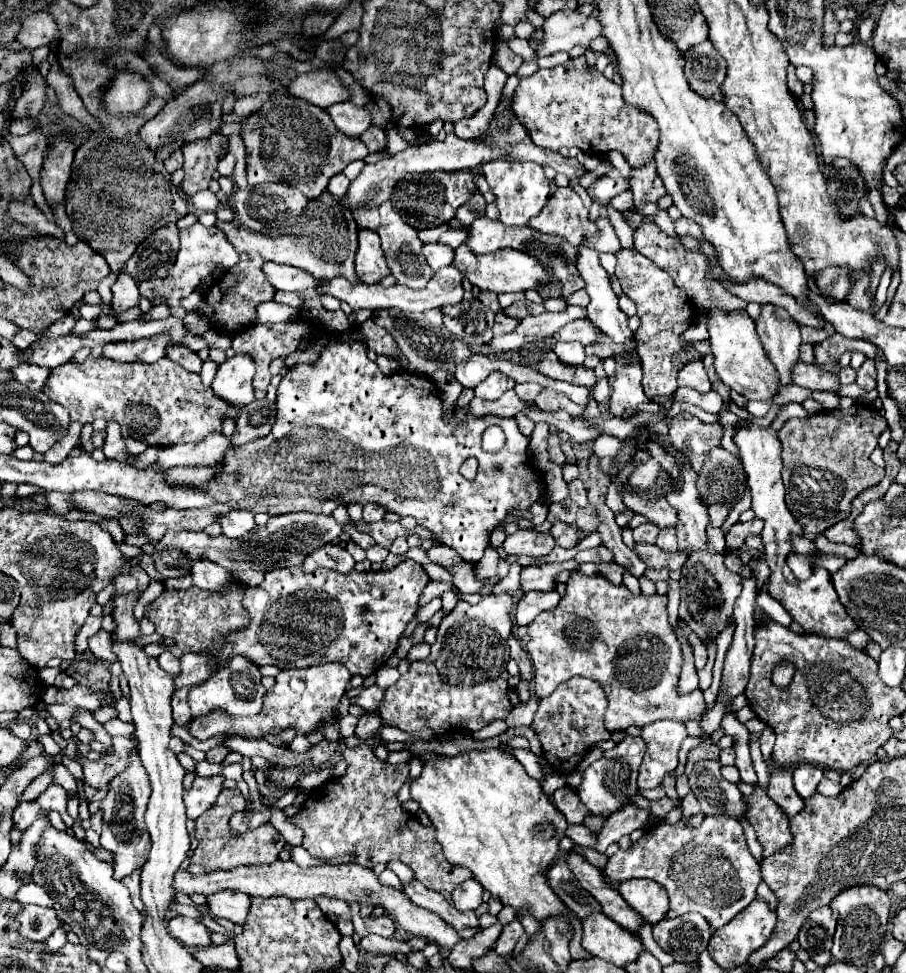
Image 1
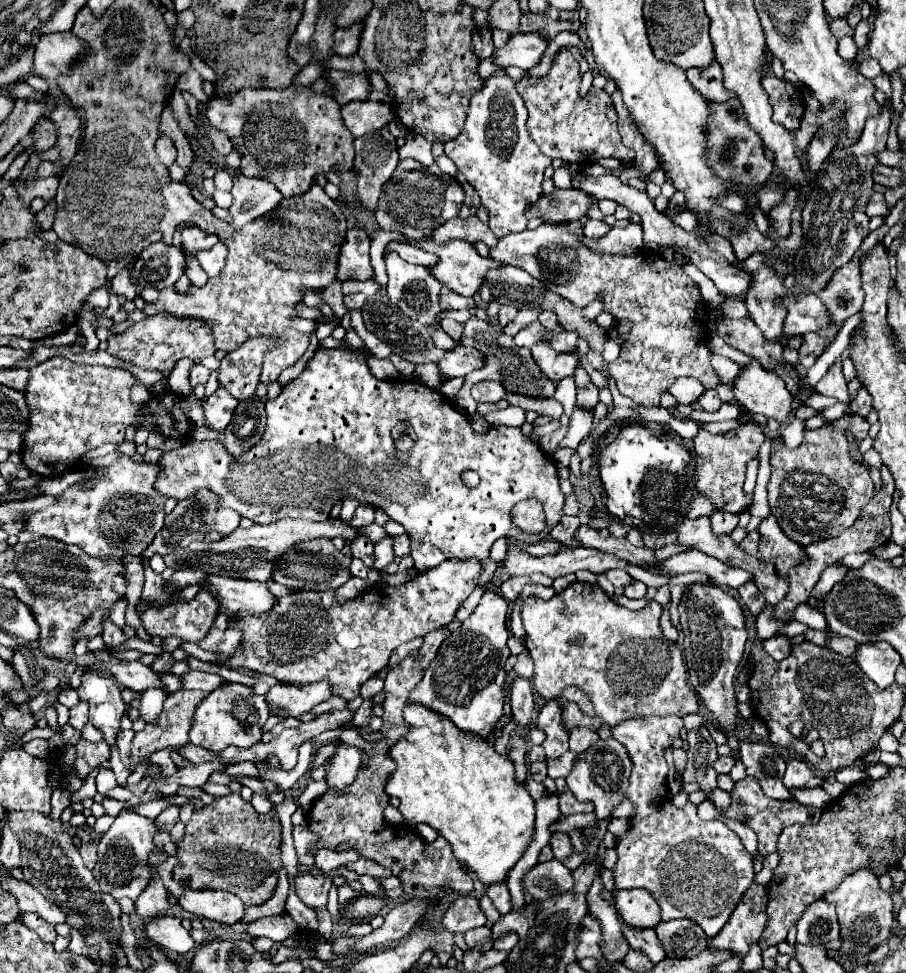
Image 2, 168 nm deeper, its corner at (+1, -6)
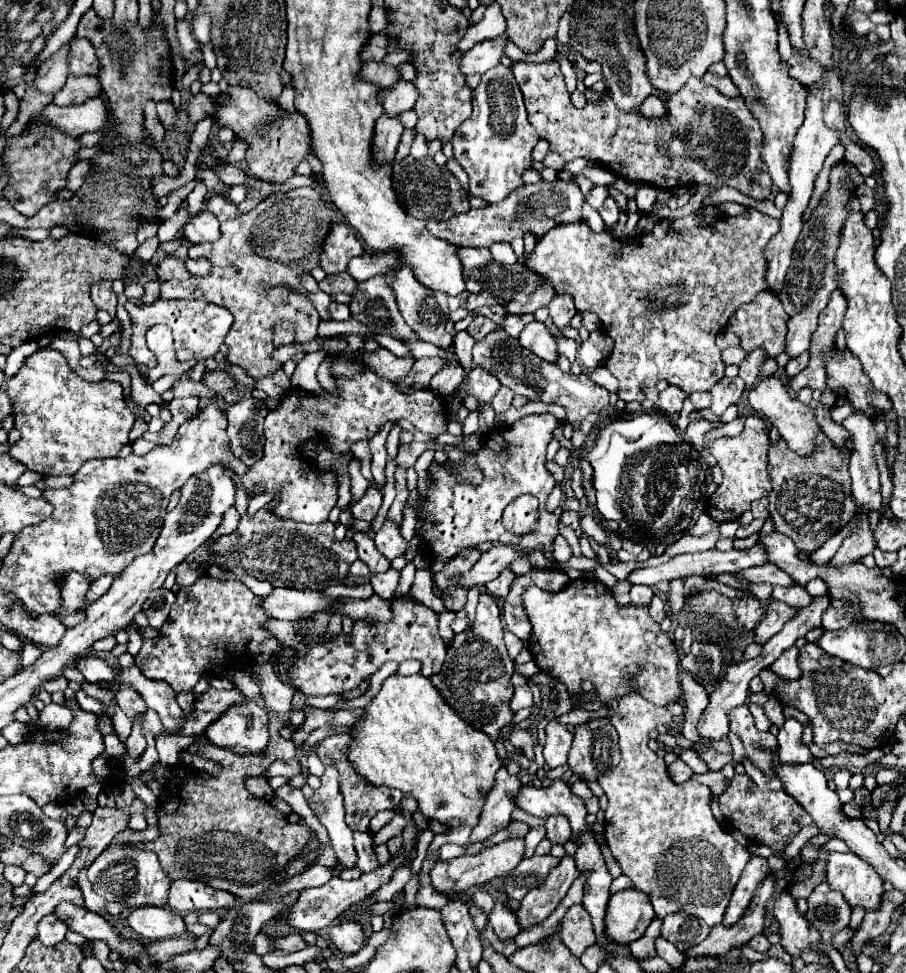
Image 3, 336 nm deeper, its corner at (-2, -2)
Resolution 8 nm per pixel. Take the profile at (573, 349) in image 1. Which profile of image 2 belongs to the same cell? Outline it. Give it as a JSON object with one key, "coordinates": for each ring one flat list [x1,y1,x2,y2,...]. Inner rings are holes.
{"coordinates":[[558,332,552,336,550,344,554,350,562,350,562,352,572,352,572,348,576,346,576,340,578,340,578,334,576,332]]}

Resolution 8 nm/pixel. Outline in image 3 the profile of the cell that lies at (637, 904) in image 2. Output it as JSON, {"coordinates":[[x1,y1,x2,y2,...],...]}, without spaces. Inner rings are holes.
{"coordinates":[[627,888,611,894,607,904,607,936,619,944,631,944,641,938,645,928,655,918,653,906,649,904,649,896,637,888]]}

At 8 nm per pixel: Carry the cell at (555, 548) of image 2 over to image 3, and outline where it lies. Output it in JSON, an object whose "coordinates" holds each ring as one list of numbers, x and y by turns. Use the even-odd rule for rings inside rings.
{"coordinates":[[561,534,553,540,551,552,553,552,553,560,555,560,555,562,567,562,567,560,571,558,571,548,569,548,569,544,563,540]]}

